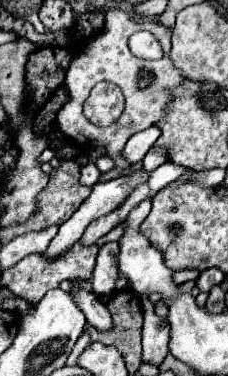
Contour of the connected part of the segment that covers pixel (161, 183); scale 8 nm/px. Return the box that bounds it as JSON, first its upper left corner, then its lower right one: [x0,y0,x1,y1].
[147,161,188,192]

